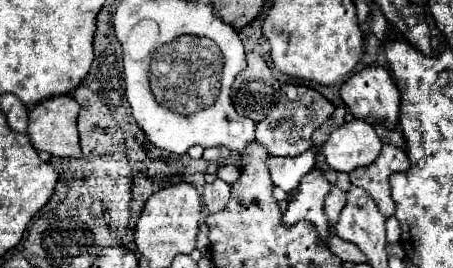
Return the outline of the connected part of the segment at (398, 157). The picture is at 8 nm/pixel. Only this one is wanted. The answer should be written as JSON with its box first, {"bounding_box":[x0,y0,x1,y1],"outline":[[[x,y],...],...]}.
{"bounding_box":[349,143,411,217],"outline":[[[387,143],[387,145],[383,145],[383,151],[375,163],[351,171],[349,179],[355,187],[365,189],[375,199],[379,211],[385,217],[391,217],[395,213],[395,201],[389,191],[389,177],[393,173],[407,171],[411,167],[409,163],[411,161],[407,157],[405,149],[399,149],[399,147],[393,147]]]}

